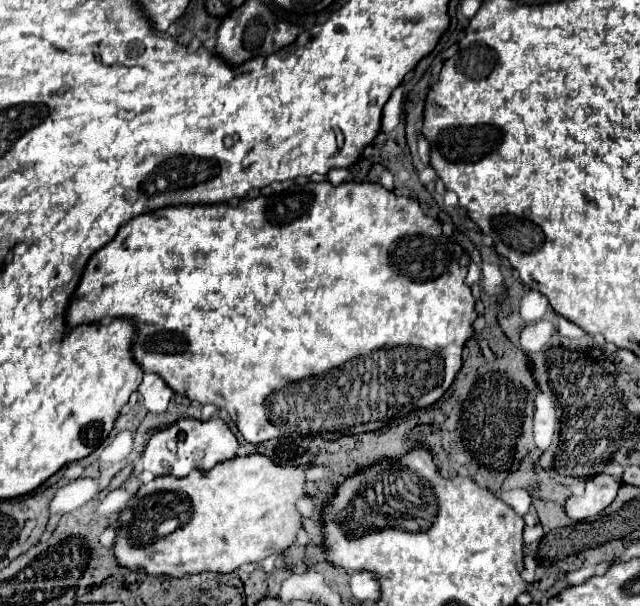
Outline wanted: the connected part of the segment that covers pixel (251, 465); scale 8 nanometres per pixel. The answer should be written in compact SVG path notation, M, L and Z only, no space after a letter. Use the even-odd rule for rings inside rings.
M251 454L251 456L237 456L237 458L231 458L231 460L225 460L225 462L219 462L215 464L211 470L207 472L191 472L189 476L185 478L175 478L175 476L157 476L153 478L149 484L141 486L139 492L135 496L129 498L127 502L127 508L123 512L119 512L117 520L121 522L121 530L117 530L117 536L115 536L115 544L113 544L113 552L115 552L115 560L119 566L123 568L129 568L133 572L145 572L147 576L171 576L171 578L181 578L185 574L201 574L201 572L219 572L219 574L225 574L225 572L233 572L237 570L239 566L243 564L249 564L249 562L261 562L263 558L271 556L271 554L281 554L283 550L287 550L297 538L295 534L301 530L301 520L303 516L295 510L295 502L299 498L305 496L305 468L295 468L295 466L277 466L273 464L269 458L265 456L259 456L259 454Z

